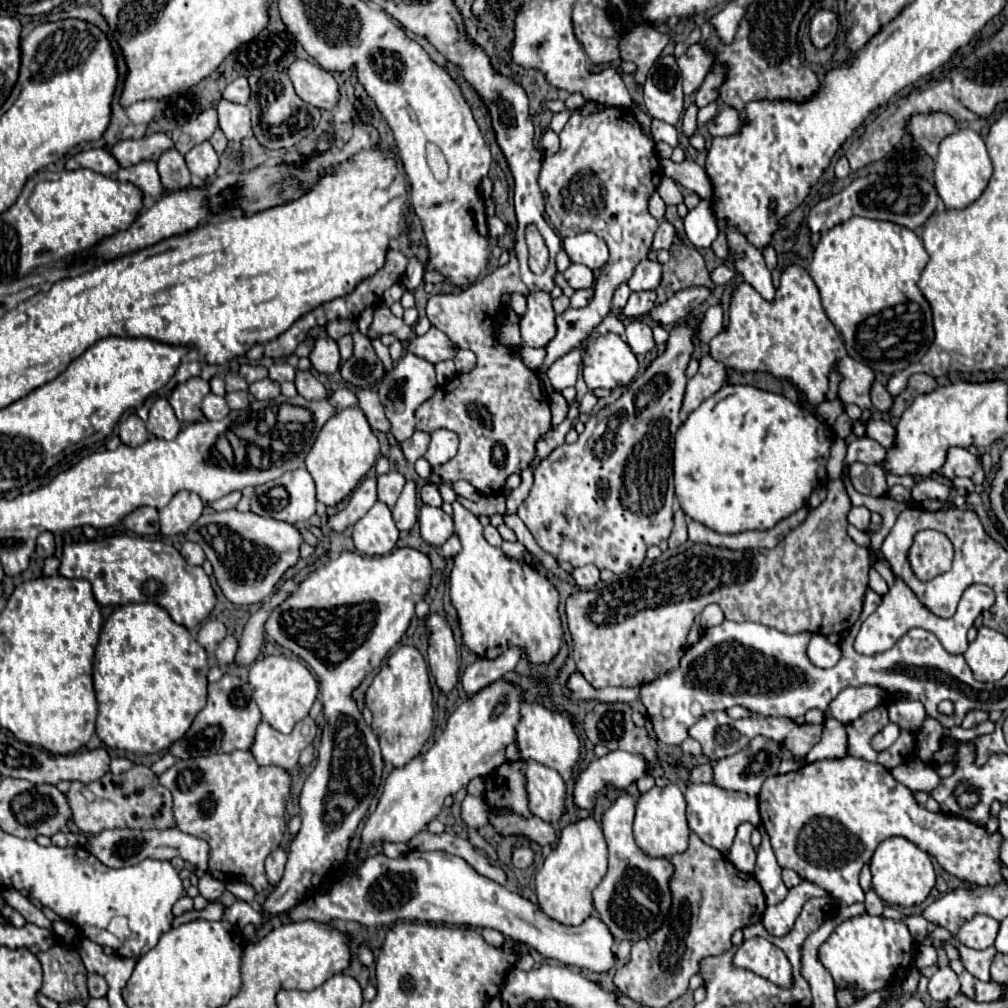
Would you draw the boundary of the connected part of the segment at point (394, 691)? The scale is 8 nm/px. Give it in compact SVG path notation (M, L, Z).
M399 646L387 658L387 666L379 668L367 690L367 708L373 714L371 730L379 738L385 762L399 768L421 752L433 730L433 696L427 664L415 646Z

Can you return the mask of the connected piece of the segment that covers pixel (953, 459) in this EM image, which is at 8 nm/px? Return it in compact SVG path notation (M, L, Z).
M951 448L949 454L947 454L947 462L941 468L943 476L945 478L953 478L953 476L967 476L967 478L971 478L977 472L977 468L979 468L979 458L973 456L973 462L971 462L971 456L973 454L969 454L963 448Z

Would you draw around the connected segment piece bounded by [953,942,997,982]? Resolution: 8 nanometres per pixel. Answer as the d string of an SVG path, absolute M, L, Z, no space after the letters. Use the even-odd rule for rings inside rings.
M953 942L953 946L959 948L961 960L963 960L967 972L971 972L975 978L979 978L979 980L983 980L983 982L989 982L989 980L991 980L989 966L991 966L993 956L995 956L995 952L997 952L993 946L989 946L989 948L985 948L985 950L971 950L971 948L965 948L965 946L955 944L955 942Z

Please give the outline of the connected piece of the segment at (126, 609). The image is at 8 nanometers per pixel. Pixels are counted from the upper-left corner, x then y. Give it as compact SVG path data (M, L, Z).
M125 604L119 606L103 624L99 644L95 648L93 682L97 692L97 736L109 746L127 752L155 754L167 750L183 738L195 714L207 702L207 654L203 646L187 632L185 626L171 620L167 610L157 604Z

